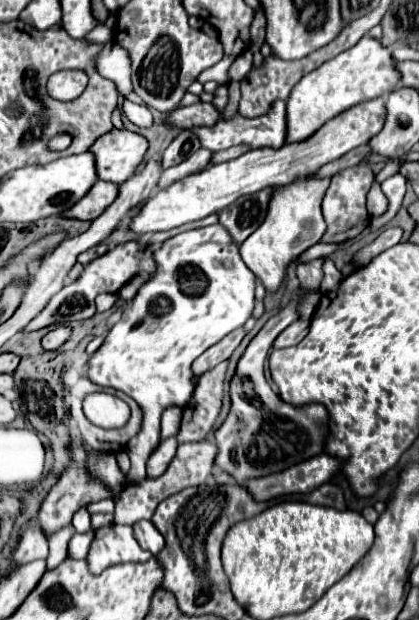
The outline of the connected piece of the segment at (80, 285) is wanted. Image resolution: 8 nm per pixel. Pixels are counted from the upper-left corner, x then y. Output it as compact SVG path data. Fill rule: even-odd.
M130 240L126 244L118 244L116 248L108 250L102 258L92 260L90 264L84 266L82 276L76 282L64 286L24 330L34 332L34 330L40 330L40 328L46 328L46 326L52 326L52 324L68 324L68 322L74 322L74 320L92 318L94 316L94 298L98 294L104 294L104 292L116 294L136 274L142 274L142 272L152 274L154 272L154 258L152 258L152 254L146 254L148 250L150 250L150 246L140 244L138 240Z

